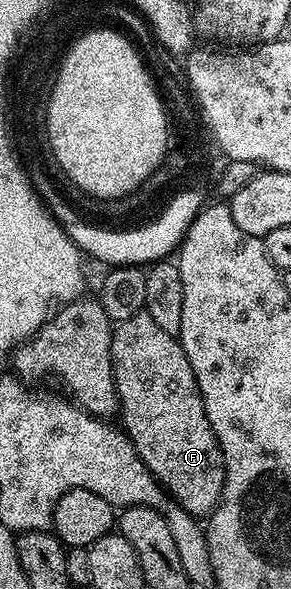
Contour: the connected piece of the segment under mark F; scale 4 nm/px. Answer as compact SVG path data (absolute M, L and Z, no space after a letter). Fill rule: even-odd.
M143 309L139 315L128 317L114 327L112 373L123 423L121 426L146 468L158 478L170 498L188 514L209 516L222 496L226 466L216 433L212 433L212 425L208 425L208 413L204 413L196 373L192 373L192 365L188 365L181 342L175 336L164 333L164 329L160 329L160 325L156 325L156 321L152 321L152 317L148 317Z

